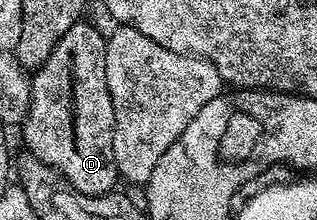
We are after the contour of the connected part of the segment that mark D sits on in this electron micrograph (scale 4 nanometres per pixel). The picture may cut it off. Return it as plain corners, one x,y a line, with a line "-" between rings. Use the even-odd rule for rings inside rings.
81,21
72,26
72,33
62,42
70,49
70,67
74,69
76,79
76,123
72,125
72,133
52,133
50,111
46,113
44,91
40,91
42,85
32,85
28,115
22,124
24,143
28,146
25,148
27,154
38,157
38,161
64,175
74,189
87,195
106,195
118,183
112,144
112,128
116,126
114,105
106,85
106,39
103,34
100,36
98,28
-
62,139
72,139
72,143
64,145

